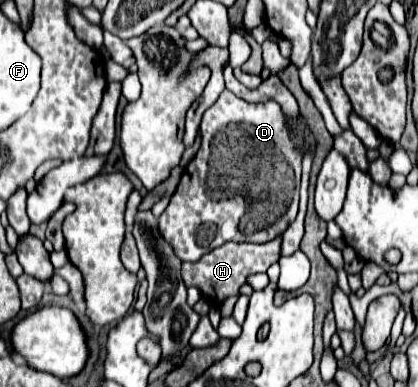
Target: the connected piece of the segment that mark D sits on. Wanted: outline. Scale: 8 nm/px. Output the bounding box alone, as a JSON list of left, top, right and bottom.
[159,91,311,261]

